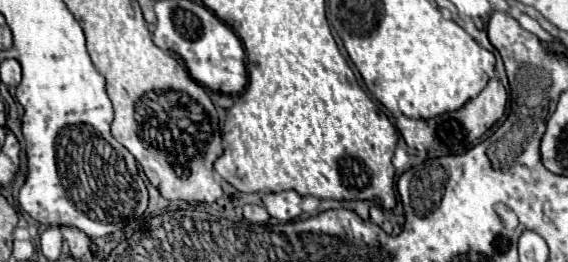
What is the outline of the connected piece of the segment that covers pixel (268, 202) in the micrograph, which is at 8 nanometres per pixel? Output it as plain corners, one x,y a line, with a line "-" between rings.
293,189
269,193
263,197
263,201
265,201
265,209
269,211
269,215
279,219
279,221
293,221
301,215
303,197

